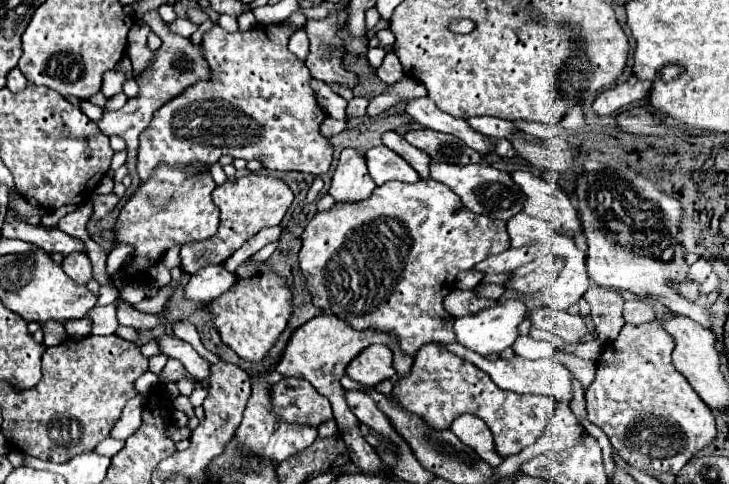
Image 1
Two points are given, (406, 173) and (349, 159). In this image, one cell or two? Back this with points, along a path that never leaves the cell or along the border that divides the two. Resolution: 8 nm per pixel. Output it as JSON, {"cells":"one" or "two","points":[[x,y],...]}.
{"cells":"two","points":[[365,155],[367,169],[370,178],[372,178],[374,184],[377,187]]}

